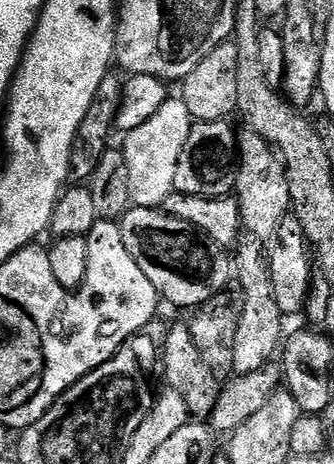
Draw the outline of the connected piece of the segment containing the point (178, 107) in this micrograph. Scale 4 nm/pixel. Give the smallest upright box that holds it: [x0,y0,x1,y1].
[120,97,192,208]

